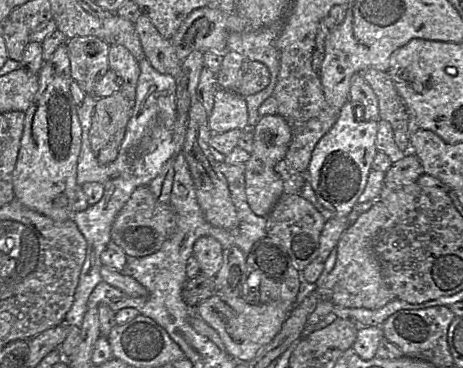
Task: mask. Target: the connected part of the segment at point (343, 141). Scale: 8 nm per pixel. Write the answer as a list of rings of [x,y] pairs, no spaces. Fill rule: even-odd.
[[[350,102],[340,108],[338,118],[329,131],[317,142],[306,172],[318,203],[332,216],[346,217],[357,204],[363,192],[372,162],[377,153],[375,146],[378,122],[362,120]]]

